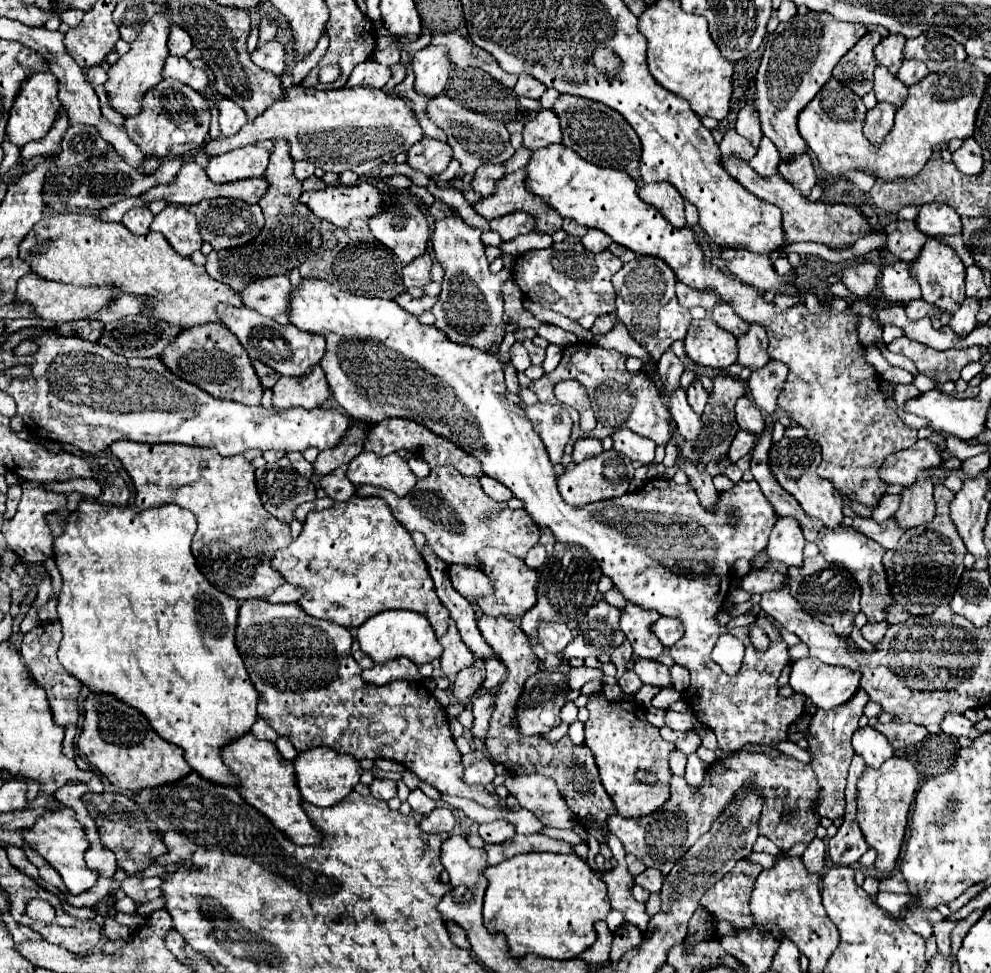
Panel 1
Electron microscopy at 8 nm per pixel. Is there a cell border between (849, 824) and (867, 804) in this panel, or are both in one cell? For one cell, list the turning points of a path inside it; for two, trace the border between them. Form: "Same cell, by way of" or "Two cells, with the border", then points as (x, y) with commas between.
Two cells, with the border (865, 765), (863, 774), (856, 782), (856, 816), (861, 833), (864, 833), (865, 841), (868, 842), (870, 848)

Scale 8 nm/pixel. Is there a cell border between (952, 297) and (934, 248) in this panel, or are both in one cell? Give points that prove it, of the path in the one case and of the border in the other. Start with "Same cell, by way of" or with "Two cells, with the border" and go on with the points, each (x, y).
Same cell, by way of (954, 289), (943, 282)

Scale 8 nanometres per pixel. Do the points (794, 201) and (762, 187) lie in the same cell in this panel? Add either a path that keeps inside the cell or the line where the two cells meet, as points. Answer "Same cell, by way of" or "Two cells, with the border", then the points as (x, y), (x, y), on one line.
Same cell, by way of (779, 186)

